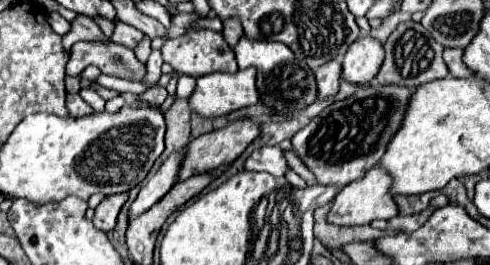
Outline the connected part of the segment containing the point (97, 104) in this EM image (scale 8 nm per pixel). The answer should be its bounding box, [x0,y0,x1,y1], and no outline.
[80,87,106,111]

